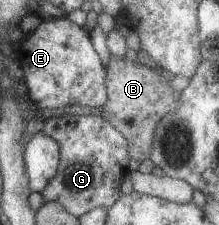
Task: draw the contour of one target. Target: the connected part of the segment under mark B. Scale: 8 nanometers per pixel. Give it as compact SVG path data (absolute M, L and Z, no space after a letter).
M110 56L105 68L107 99L102 107L101 118L108 121L124 137L131 160L140 163L149 159L154 127L166 113L172 112L177 106L175 101L179 93L172 91L169 85L172 77L160 67L154 70L147 69L138 61L133 63L126 57L114 58Z

